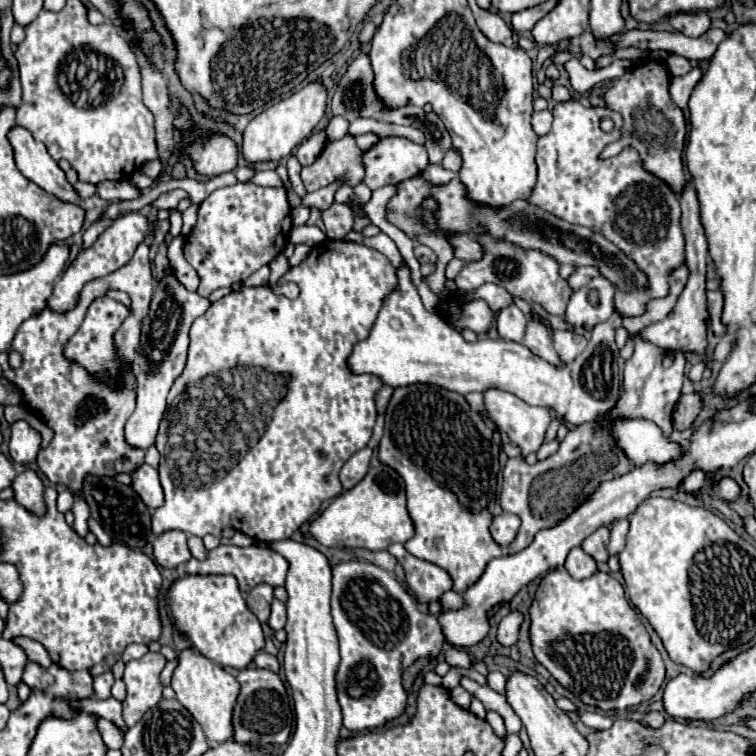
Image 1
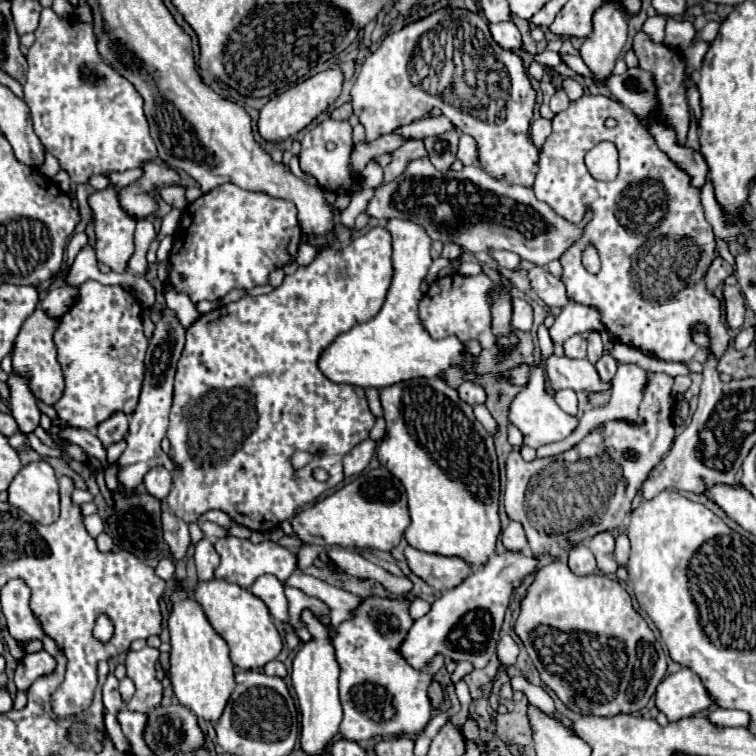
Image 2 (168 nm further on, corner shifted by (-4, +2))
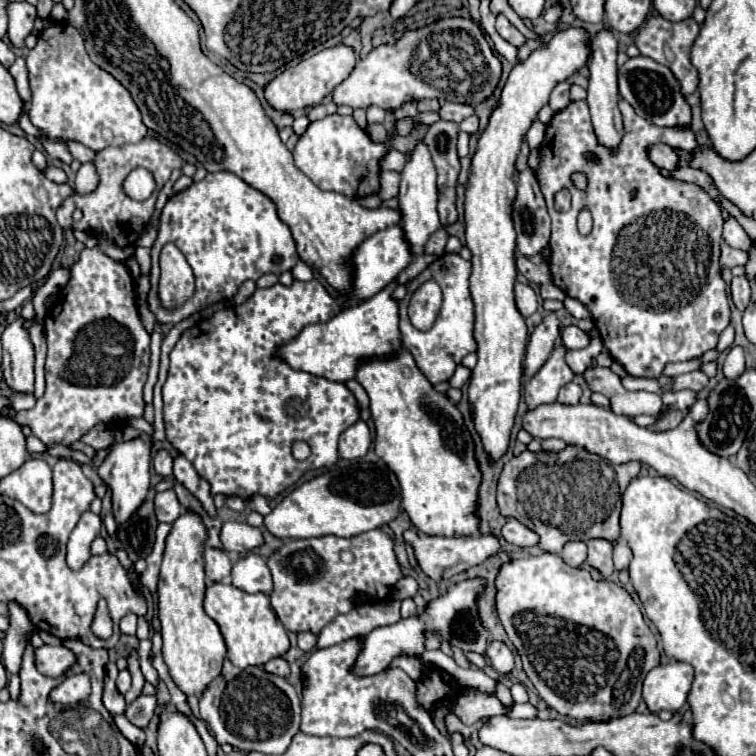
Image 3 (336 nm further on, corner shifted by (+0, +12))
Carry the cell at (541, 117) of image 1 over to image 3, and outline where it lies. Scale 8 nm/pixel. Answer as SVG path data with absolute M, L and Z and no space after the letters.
M536 120L536 122L530 126L528 134L526 134L528 146L530 146L530 148L540 148L542 142L544 142L544 132L546 132L546 126L544 126L540 120Z

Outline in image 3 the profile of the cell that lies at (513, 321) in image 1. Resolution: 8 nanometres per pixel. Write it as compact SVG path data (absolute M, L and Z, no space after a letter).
M516 282L514 286L514 294L516 294L516 306L520 310L520 314L524 318L532 316L538 308L538 294L534 292L534 288L530 284L522 284L522 282Z

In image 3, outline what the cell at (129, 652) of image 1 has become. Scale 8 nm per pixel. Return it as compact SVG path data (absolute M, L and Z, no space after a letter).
M126 614L120 620L120 632L122 634L128 634L128 636L134 636L136 634L136 614Z

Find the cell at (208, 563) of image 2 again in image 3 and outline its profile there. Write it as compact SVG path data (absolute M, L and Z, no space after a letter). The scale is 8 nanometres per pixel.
M206 546L204 548L204 560L206 560L206 578L210 584L222 582L222 578L226 578L230 574L232 564L230 564L226 552Z

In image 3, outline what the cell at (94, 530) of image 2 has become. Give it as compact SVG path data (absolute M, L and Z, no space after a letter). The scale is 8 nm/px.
M89 510L82 514L67 543L66 562L72 570L80 570L90 558L91 543L100 535L102 525L100 515Z

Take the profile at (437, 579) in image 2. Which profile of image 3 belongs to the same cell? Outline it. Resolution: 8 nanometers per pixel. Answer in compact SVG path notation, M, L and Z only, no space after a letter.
M409 528L403 534L405 542L410 542L414 546L414 552L416 552L416 558L418 558L418 564L420 568L424 570L426 576L430 576L432 580L440 582L440 580L448 580L472 566L478 566L482 564L486 558L494 556L500 548L500 542L494 534L488 534L488 536L452 536L452 538L442 538L442 536L418 536L416 529Z

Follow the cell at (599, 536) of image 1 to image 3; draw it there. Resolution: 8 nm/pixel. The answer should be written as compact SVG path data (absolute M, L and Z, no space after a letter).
M588 540L586 544L588 544L588 560L586 560L586 564L590 564L604 578L608 578L614 572L612 544L608 544L608 540Z

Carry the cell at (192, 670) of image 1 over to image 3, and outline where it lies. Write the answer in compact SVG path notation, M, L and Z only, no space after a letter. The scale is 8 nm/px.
M186 508L184 514L172 522L172 530L166 538L166 548L164 548L164 558L162 558L160 578L158 578L158 588L156 588L158 618L162 624L162 640L164 640L164 646L162 646L164 662L170 670L170 676L176 682L176 686L188 696L190 694L200 696L204 692L204 688L216 676L220 676L222 660L226 658L226 644L220 634L220 628L202 608L204 592L206 592L206 576L204 576L204 542L206 542L206 538L208 538L208 530L206 530L202 518L196 512L192 512L190 508Z

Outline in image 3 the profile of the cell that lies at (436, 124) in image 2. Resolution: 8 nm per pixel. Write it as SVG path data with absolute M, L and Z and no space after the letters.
M446 102L442 108L440 108L440 116L442 120L452 120L452 122L460 122L464 120L466 116L472 116L476 110L476 106L472 104L454 104L454 102Z

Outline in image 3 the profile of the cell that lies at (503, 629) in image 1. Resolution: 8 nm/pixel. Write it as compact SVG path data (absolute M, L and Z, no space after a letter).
M492 642L486 650L488 658L490 658L490 664L494 670L498 672L504 672L508 674L512 668L514 668L514 656L512 652L508 650L508 646L504 642Z

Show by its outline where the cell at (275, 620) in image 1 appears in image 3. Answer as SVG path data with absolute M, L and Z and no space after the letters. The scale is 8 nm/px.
M248 554L244 558L240 558L234 566L232 566L232 586L244 590L244 592L264 592L270 594L272 592L272 578L266 566L266 558L264 556L256 556L256 554Z

